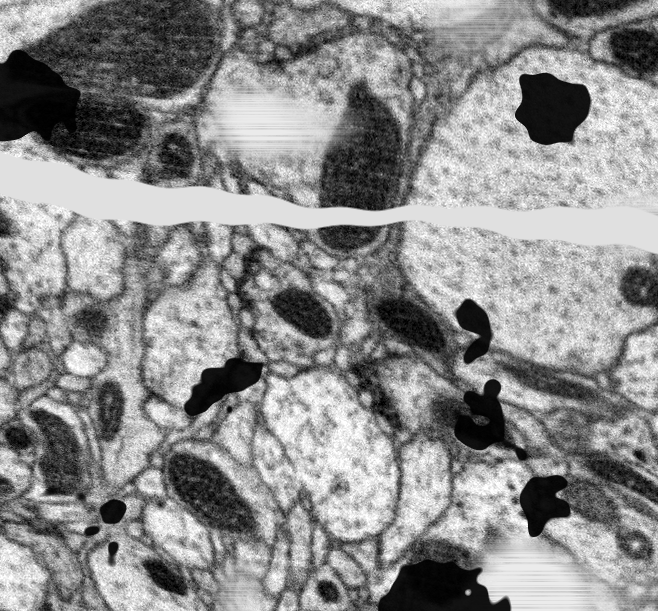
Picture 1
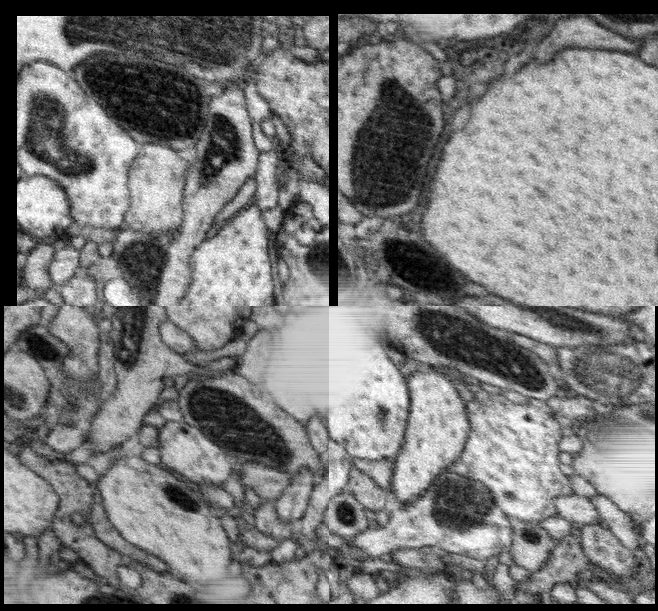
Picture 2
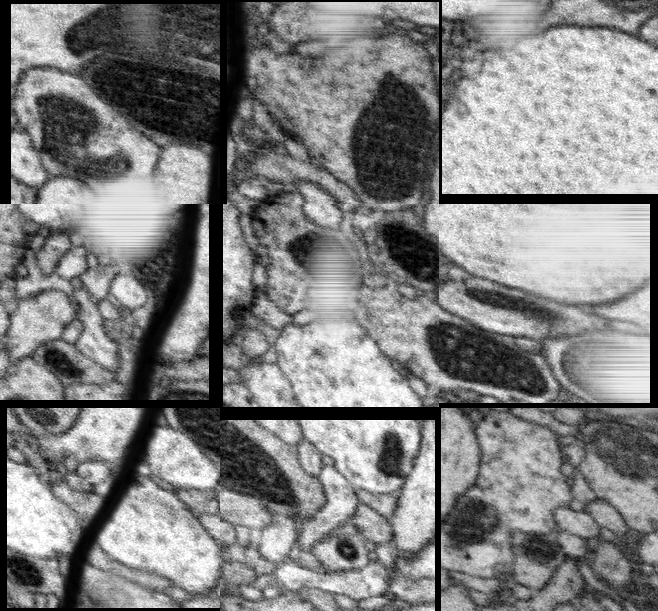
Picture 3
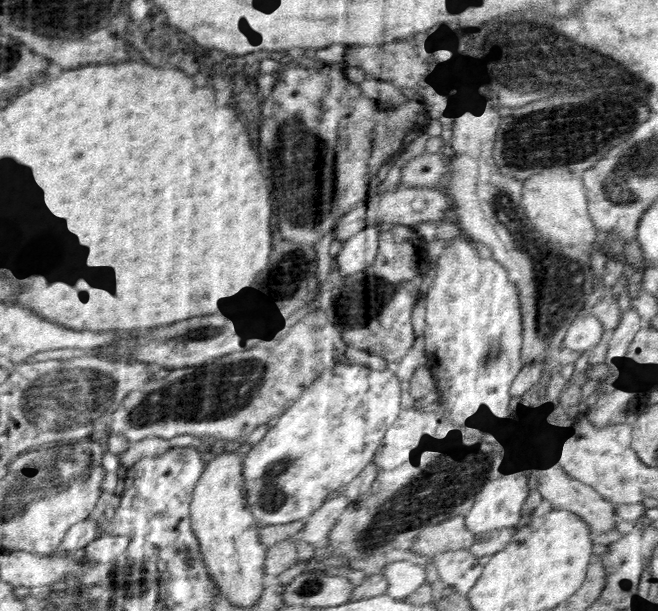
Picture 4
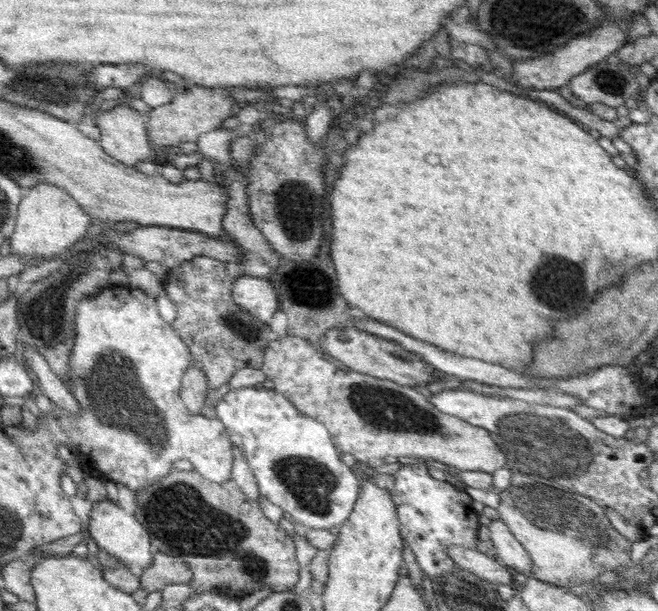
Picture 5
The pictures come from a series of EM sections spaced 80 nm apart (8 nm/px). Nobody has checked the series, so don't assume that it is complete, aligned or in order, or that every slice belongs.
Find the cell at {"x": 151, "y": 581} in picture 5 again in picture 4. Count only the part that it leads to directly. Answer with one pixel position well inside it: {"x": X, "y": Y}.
{"x": 451, "y": 535}

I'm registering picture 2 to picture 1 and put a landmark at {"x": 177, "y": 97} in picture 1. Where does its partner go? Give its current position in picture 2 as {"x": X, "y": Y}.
{"x": 228, "y": 78}

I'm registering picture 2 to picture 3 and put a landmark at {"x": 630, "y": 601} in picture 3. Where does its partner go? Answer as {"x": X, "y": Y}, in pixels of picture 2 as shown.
{"x": 625, "y": 585}

